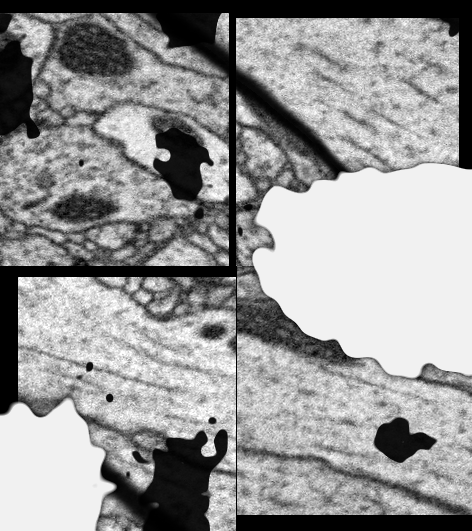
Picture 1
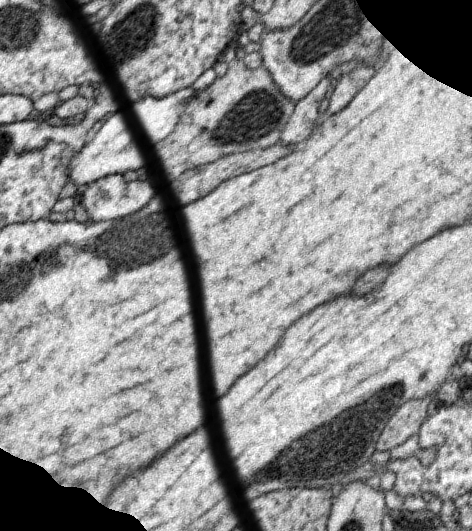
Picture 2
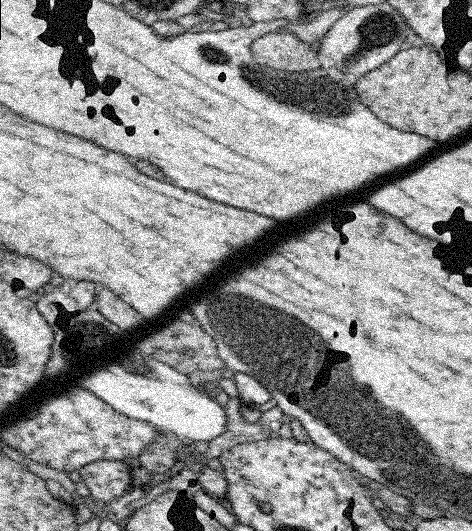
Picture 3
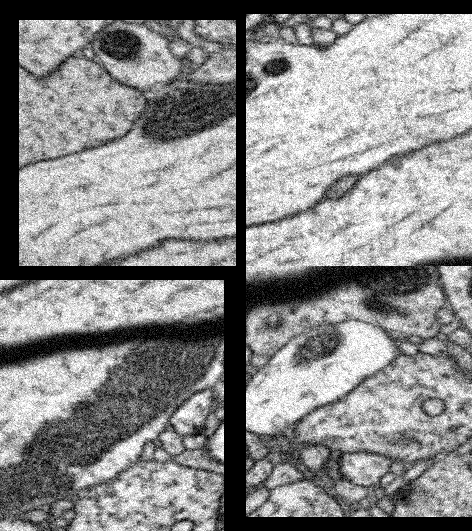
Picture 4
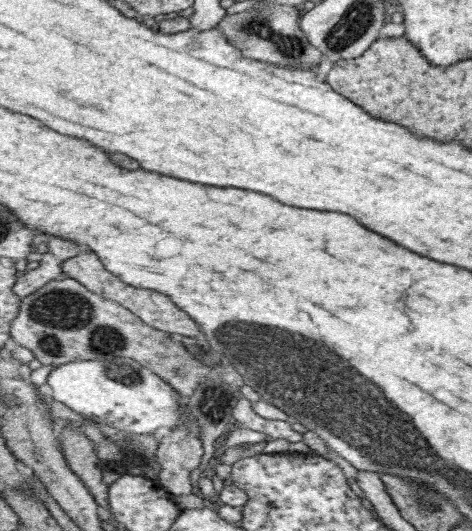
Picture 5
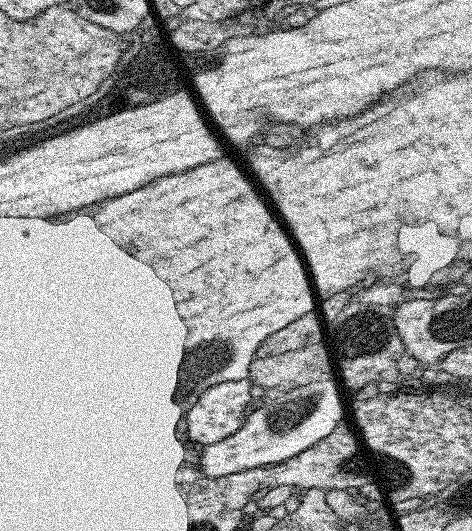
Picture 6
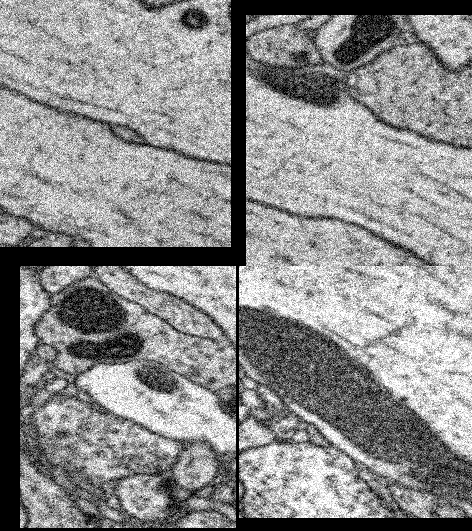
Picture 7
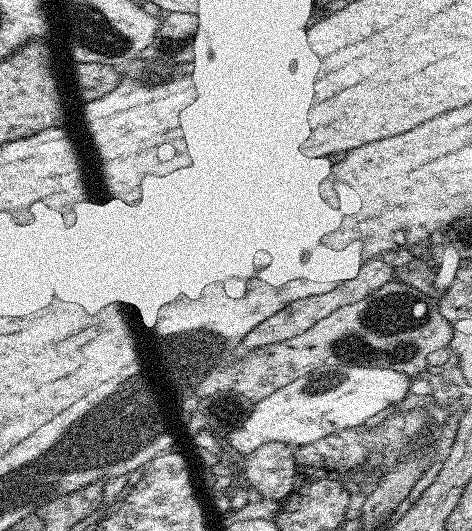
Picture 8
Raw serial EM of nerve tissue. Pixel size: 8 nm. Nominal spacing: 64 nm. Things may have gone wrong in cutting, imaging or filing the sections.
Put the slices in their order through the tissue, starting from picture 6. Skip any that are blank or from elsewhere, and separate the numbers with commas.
6, 2, 1, 4, 3, 7, 8, 5

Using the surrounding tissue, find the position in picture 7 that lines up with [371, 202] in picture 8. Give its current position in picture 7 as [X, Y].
[83, 180]

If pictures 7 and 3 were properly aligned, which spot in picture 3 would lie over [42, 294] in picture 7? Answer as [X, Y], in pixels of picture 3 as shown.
[40, 327]

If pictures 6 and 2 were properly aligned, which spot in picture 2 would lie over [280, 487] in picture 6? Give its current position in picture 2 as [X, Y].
[84, 106]

